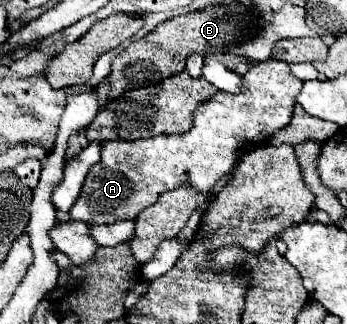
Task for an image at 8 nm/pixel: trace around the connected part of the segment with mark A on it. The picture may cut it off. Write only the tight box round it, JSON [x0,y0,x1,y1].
[69,60,303,226]

